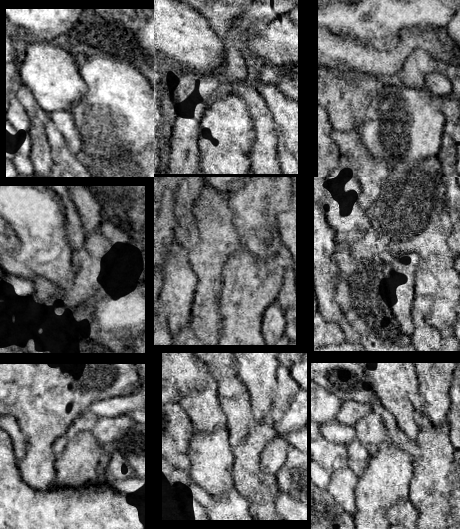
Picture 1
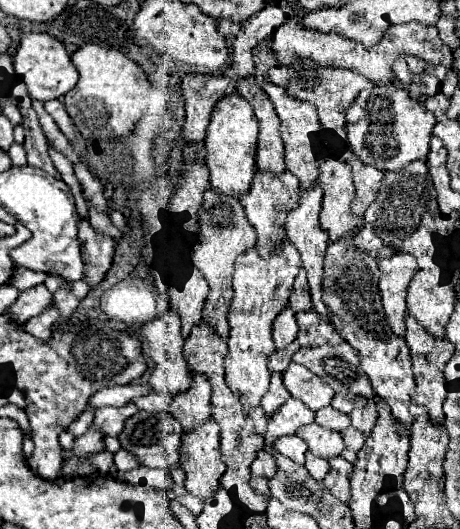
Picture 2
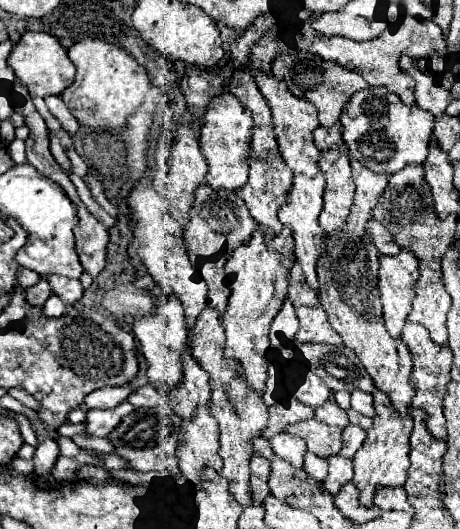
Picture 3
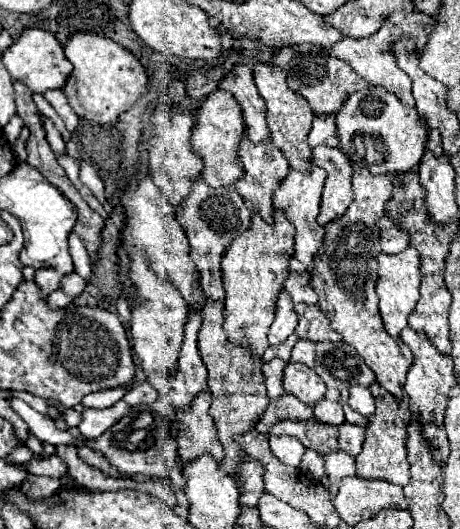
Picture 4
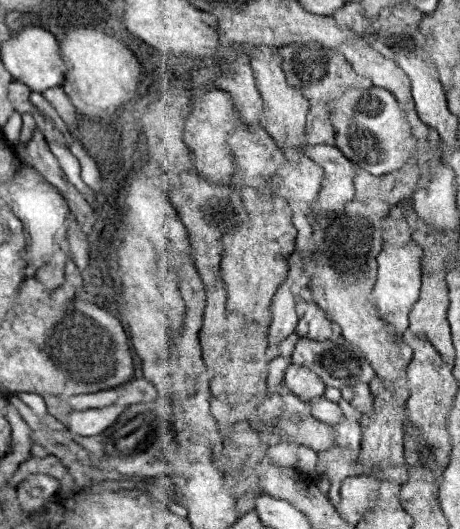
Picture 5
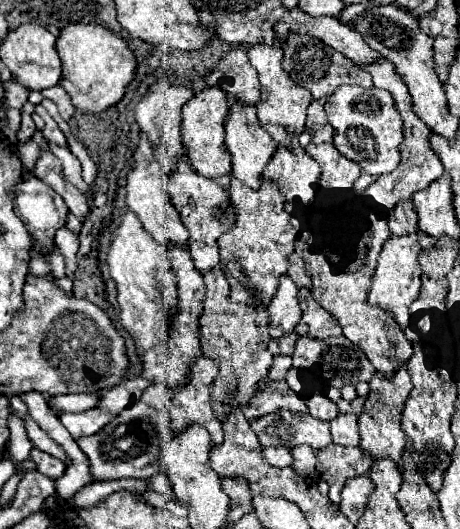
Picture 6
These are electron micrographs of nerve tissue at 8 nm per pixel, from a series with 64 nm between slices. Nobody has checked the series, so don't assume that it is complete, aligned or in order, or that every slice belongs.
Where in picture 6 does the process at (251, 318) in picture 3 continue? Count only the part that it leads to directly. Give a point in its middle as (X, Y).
(263, 239)

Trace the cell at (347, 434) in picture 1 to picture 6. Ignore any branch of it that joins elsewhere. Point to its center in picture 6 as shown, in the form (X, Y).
(320, 407)

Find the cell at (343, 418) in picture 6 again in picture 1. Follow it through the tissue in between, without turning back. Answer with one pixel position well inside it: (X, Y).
(358, 457)

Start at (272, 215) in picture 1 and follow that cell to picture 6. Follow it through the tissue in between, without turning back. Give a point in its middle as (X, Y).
(252, 147)

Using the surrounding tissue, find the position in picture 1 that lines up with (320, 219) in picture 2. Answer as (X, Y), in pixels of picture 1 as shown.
(327, 217)

